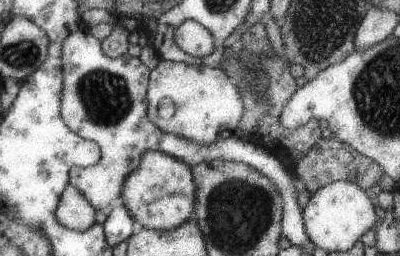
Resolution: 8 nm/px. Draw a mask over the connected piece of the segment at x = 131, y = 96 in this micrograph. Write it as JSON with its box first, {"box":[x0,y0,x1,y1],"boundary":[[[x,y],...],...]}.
{"box":[60,25,162,210],"boundary":[[[82,25],[63,40],[63,94],[60,116],[73,133],[96,142],[101,150],[100,162],[87,167],[72,166],[69,178],[95,210],[101,210],[110,200],[121,196],[124,179],[138,166],[143,152],[158,148],[162,131],[146,118],[146,84],[150,84],[148,70],[138,57],[131,57],[127,52],[116,58],[107,57],[102,53],[100,41],[92,36],[89,27]]]}

